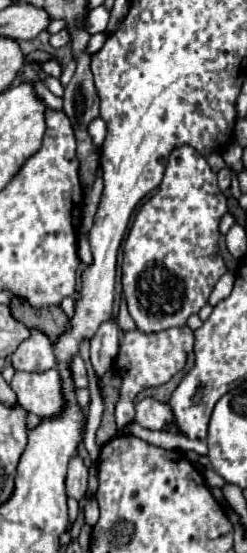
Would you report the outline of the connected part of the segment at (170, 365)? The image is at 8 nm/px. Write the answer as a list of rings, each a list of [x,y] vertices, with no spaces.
[[[183,327],[163,329],[159,333],[143,333],[139,329],[127,331],[119,339],[119,350],[115,360],[115,368],[121,377],[119,401],[115,405],[117,427],[125,427],[135,419],[135,397],[141,391],[154,386],[165,384],[185,367],[187,355],[193,351],[193,331]]]

